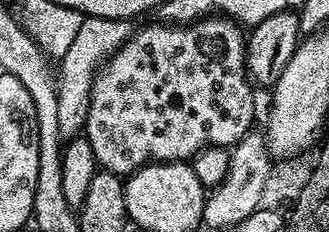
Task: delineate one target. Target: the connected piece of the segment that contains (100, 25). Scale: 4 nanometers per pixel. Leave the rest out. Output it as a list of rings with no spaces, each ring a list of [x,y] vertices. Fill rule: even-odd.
[[[83,18],[71,48],[59,60],[58,66],[61,67],[58,70],[56,67],[55,70],[59,100],[59,136],[62,140],[76,138],[84,131],[93,75],[97,73],[101,63],[129,39],[131,33],[129,26],[130,23],[123,18]]]

